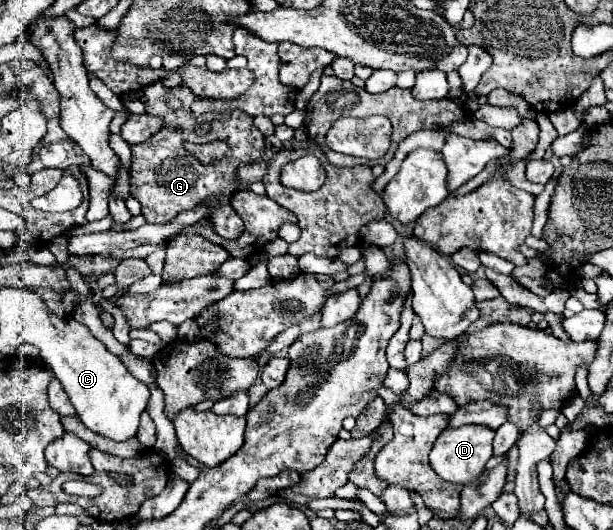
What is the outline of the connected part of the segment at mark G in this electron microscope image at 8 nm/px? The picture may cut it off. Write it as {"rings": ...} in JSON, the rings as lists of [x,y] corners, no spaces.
{"rings":[[[232,110],[232,148],[222,160],[202,166],[182,144],[184,136],[178,132],[170,132],[166,136],[156,134],[154,138],[138,146],[130,146],[130,186],[132,196],[142,206],[142,216],[148,224],[168,222],[170,218],[174,218],[174,214],[180,214],[182,210],[194,210],[198,202],[204,202],[208,196],[220,194],[218,198],[226,198],[226,202],[222,202],[222,206],[218,206],[218,210],[214,210],[208,220],[218,236],[236,240],[244,230],[244,222],[230,206],[230,196],[234,194],[234,170],[238,170],[240,164],[258,162],[258,158],[262,158],[266,148],[264,136],[252,124],[252,118],[248,114],[242,114],[242,110]]]}

